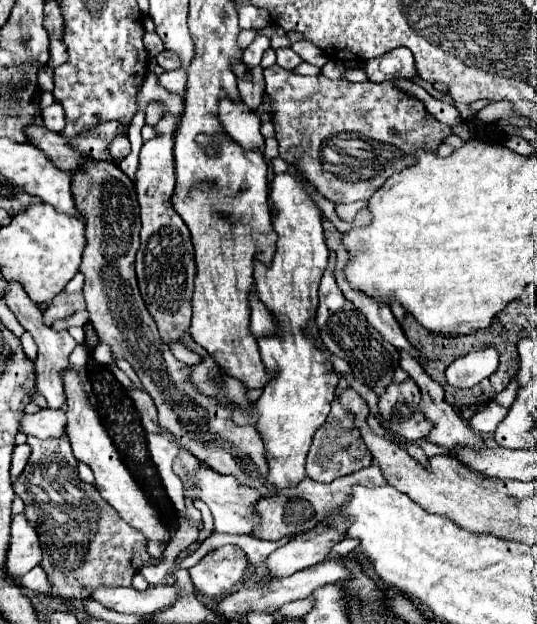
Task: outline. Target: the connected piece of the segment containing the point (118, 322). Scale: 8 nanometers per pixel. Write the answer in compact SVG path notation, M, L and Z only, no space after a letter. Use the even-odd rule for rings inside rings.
M86 161L82 169L72 173L74 201L86 219L86 247L82 253L80 273L84 273L84 297L100 341L104 341L112 357L126 359L138 373L144 391L158 407L160 427L170 431L180 447L188 449L210 469L220 475L232 475L246 487L258 489L264 497L272 495L266 485L264 443L252 425L234 425L232 411L238 405L222 407L216 397L206 397L190 381L190 367L178 361L170 347L160 341L158 329L140 297L134 255L140 247L140 205L136 201L132 179L108 161Z

